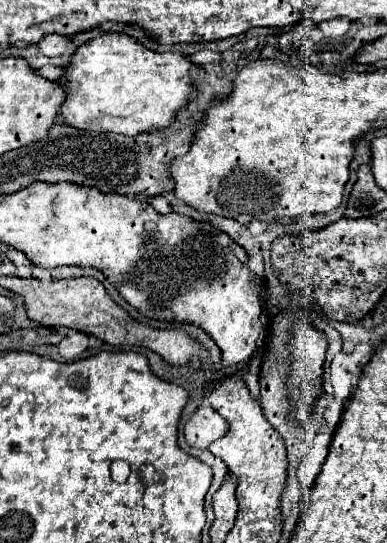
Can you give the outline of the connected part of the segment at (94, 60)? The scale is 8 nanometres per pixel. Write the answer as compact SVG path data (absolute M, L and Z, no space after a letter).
M103 33L75 49L67 67L63 67L65 101L61 105L63 121L75 129L139 135L151 129L165 129L175 121L175 115L193 97L189 77L191 61L179 53L155 53L125 33Z

